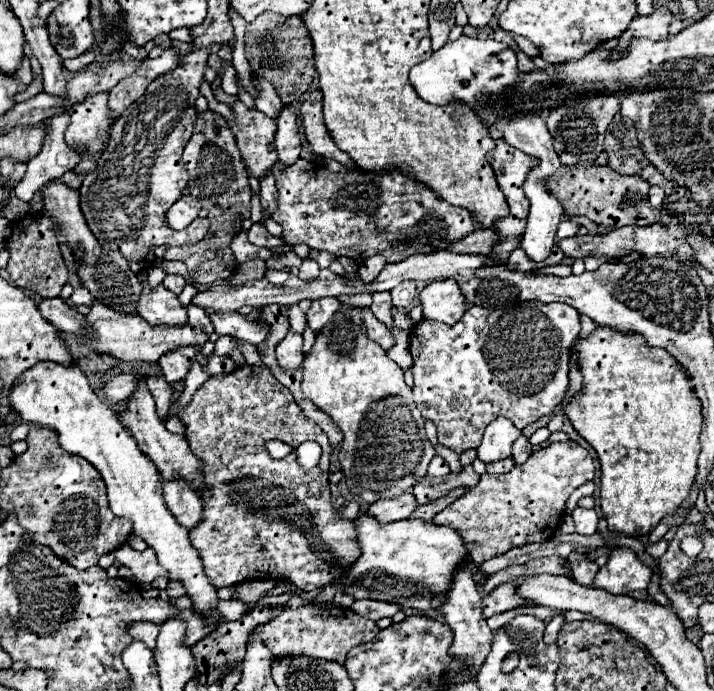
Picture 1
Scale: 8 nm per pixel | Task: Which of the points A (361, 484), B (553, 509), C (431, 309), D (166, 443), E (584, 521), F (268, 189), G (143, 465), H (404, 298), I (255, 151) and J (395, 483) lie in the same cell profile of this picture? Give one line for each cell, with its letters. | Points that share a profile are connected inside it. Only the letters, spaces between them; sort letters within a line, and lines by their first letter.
A J
B
C
D
E
F
G
H
I

